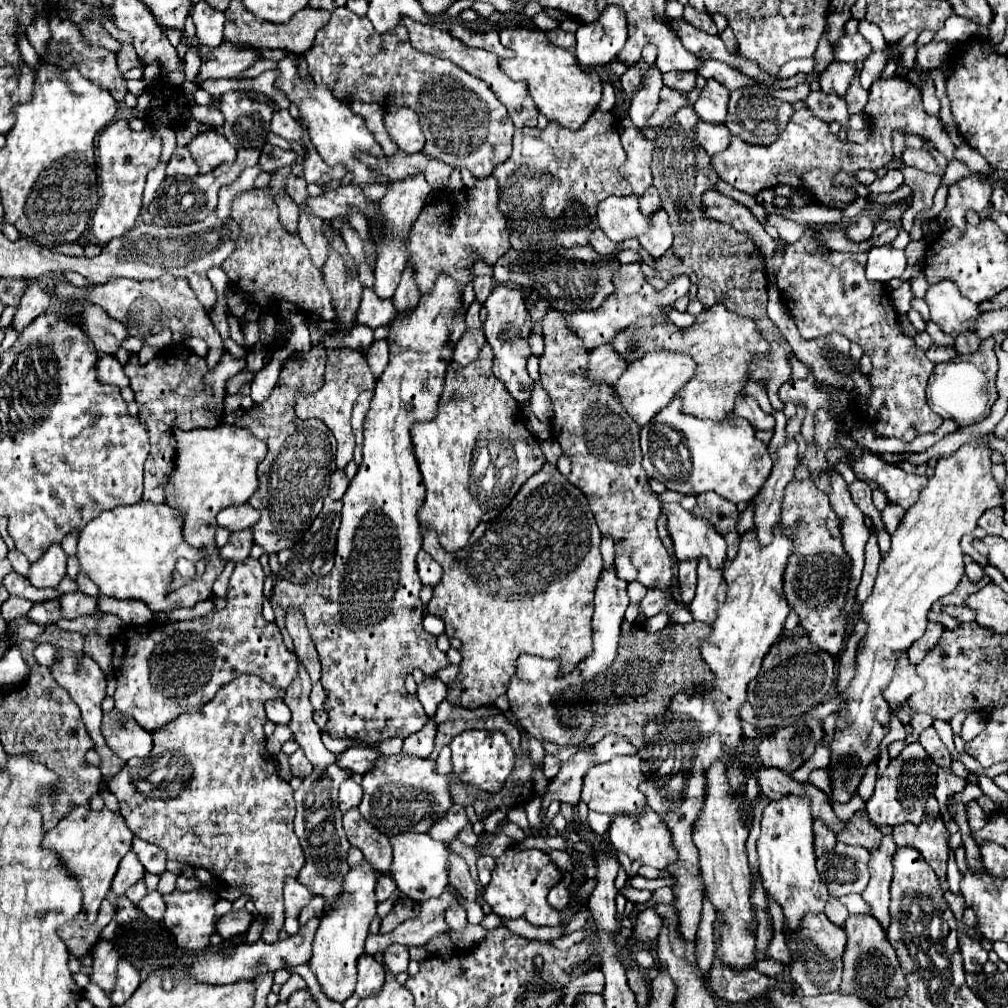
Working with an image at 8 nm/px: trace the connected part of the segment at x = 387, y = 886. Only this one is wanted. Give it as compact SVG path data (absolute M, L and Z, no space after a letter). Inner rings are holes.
M383 873L379 875L379 881L377 881L377 887L375 887L375 895L377 895L377 901L385 901L393 895L393 891L397 889L393 877L389 873Z

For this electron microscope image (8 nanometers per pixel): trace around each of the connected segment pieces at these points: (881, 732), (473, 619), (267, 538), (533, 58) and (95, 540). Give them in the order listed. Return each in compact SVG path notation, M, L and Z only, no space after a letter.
M981 435L965 445L961 445L953 455L941 457L935 467L935 475L929 479L927 487L921 489L919 499L913 507L907 509L905 517L901 519L897 531L891 535L891 551L879 565L879 575L873 587L873 593L867 597L867 601L861 607L861 615L865 617L869 629L865 637L861 639L861 647L857 651L857 673L855 679L851 681L851 687L843 693L845 695L845 705L839 711L837 719L837 733L831 743L831 765L835 765L835 775L833 775L833 799L847 803L857 787L859 781L865 773L865 767L875 759L879 751L881 739L889 731L889 703L883 699L881 691L883 687L889 685L893 677L893 667L895 667L895 651L907 649L913 641L917 641L927 627L927 613L931 611L931 605L941 599L943 595L951 593L959 579L963 577L963 553L959 547L959 541L965 533L973 531L977 527L979 517L993 507L1001 507L1001 491L997 489L993 475L991 475L991 449L987 445L989 435Z
M545 463L543 469L539 473L535 473L533 477L527 479L527 483L517 491L517 495L513 497L513 501L505 507L503 513L499 513L493 521L487 521L487 523L479 523L479 527L473 531L473 535L469 537L467 545L455 553L447 553L441 543L437 541L437 533L435 531L427 531L425 525L421 525L421 535L423 535L423 549L427 553L433 555L433 559L437 559L441 565L443 565L443 579L439 585L435 585L433 589L433 597L431 601L427 603L427 611L431 615L439 615L443 621L445 621L445 633L449 637L457 637L463 641L463 647L461 647L461 655L463 655L463 661L459 665L461 673L457 675L457 679L449 685L449 701L451 703L457 703L461 707L467 707L467 709L477 709L479 705L485 705L485 703L493 703L499 695L505 693L507 689L507 683L515 671L515 661L521 653L529 653L529 655L539 655L543 659L555 659L555 657L561 657L561 671L571 671L581 659L585 659L587 655L591 655L593 651L593 629L591 629L591 617L593 617L593 595L595 595L595 587L597 587L597 581L599 581L599 575L603 571L603 559L601 559L601 551L599 551L599 543L601 543L601 533L597 529L597 523L595 523L595 517L589 509L589 503L587 503L587 497L577 489L573 487L561 473L555 465L551 463Z
M309 325L309 331L311 331L313 347L309 351L297 353L296 359L289 359L289 363L285 363L285 367L281 369L279 387L273 389L273 393L263 403L255 403L249 411L245 411L241 417L235 419L237 427L249 429L251 435L255 435L257 439L263 439L269 447L267 457L257 467L259 489L249 499L249 505L257 507L261 513L261 519L253 525L253 543L261 545L265 549L265 553L279 553L281 549L293 547L303 537L305 529L309 529L313 519L319 515L323 499L329 489L329 475L337 469L335 467L335 447L337 445L335 445L333 433L319 419L303 421L303 419L297 419L295 411L293 411L293 387L297 387L297 383L317 383L317 379L321 379L321 367L325 367L325 349L319 347L323 333L319 333L313 325Z
M503 29L501 43L515 51L513 59L501 59L503 71L511 79L523 79L527 83L529 95L549 121L559 123L567 129L577 129L585 125L585 119L595 111L595 105L601 99L601 79L595 71L583 71L575 59L575 55L563 47L553 45L545 31L519 29Z
M139 501L135 505L103 511L81 529L75 553L81 573L85 573L103 595L143 601L153 613L193 607L195 603L211 597L211 585L225 567L225 561L219 559L219 551L209 555L203 577L193 579L175 591L169 589L175 561L179 557L195 561L201 559L201 555L203 553L193 551L181 539L181 519L177 519L177 513L171 507L165 507L165 503L157 505L151 501Z

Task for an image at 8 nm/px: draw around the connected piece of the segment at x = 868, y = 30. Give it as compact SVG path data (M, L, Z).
M866 19L859 21L858 33L870 43L872 51L880 51L886 48L887 43L879 27L869 23Z

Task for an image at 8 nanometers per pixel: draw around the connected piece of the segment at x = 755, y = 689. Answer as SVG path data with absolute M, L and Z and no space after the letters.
M791 635L777 641L769 649L769 655L765 655L757 679L753 679L747 687L747 701L757 711L755 719L759 729L785 727L799 721L819 703L829 701L835 695L835 683L835 659L829 653L813 647L807 635Z

